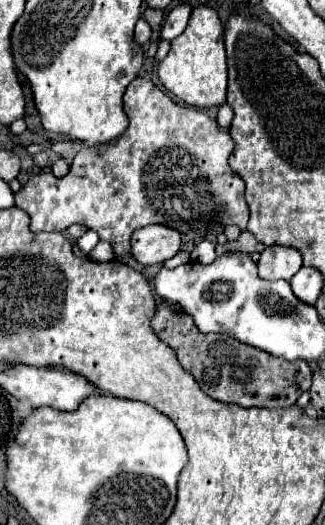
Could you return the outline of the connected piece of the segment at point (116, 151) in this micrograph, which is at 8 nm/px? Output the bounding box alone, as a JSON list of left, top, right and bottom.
[16,77,250,255]

